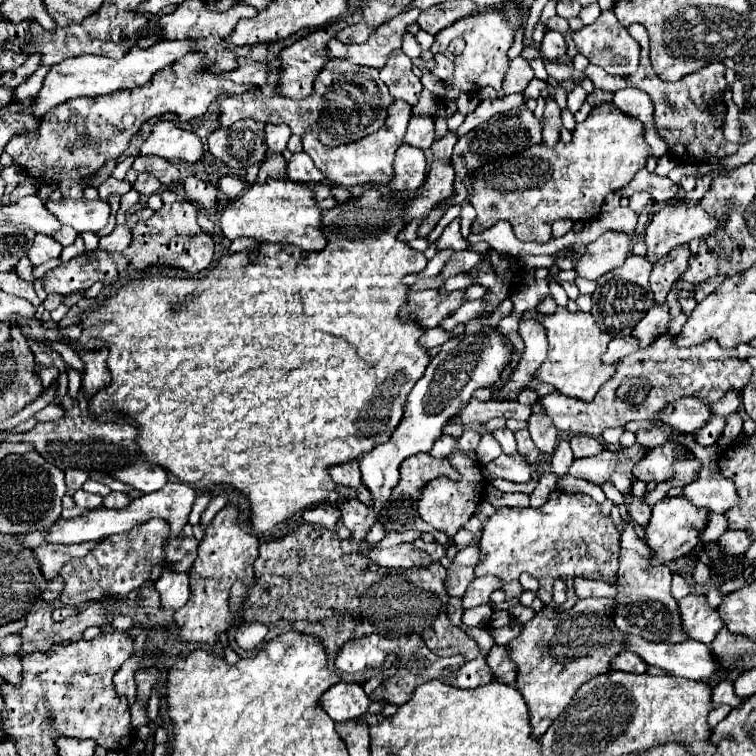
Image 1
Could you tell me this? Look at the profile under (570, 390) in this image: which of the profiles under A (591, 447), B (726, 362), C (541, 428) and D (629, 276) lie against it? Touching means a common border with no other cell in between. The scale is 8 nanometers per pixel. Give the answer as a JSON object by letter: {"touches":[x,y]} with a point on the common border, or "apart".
{"A":"apart","B":{"touches":[597,392]},"C":"apart","D":{"touches":[599,326]}}

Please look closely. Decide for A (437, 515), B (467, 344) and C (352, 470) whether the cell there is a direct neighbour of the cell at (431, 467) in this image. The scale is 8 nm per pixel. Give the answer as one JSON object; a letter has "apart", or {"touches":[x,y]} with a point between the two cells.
{"A":{"touches":[442,476]},"B":{"touches":[406,459]},"C":"apart"}

